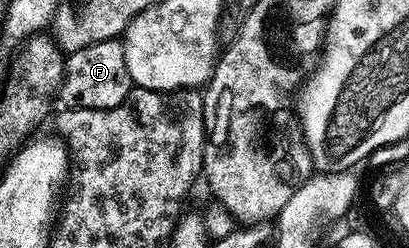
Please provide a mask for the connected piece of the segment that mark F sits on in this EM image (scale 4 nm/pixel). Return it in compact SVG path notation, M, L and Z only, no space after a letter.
M113 40L110 42L99 42L90 44L86 48L78 48L78 52L67 55L64 59L64 79L60 85L58 102L61 107L69 110L78 108L90 108L91 110L109 110L125 105L129 101L134 87L130 68L126 66L126 52L124 51L123 41Z

